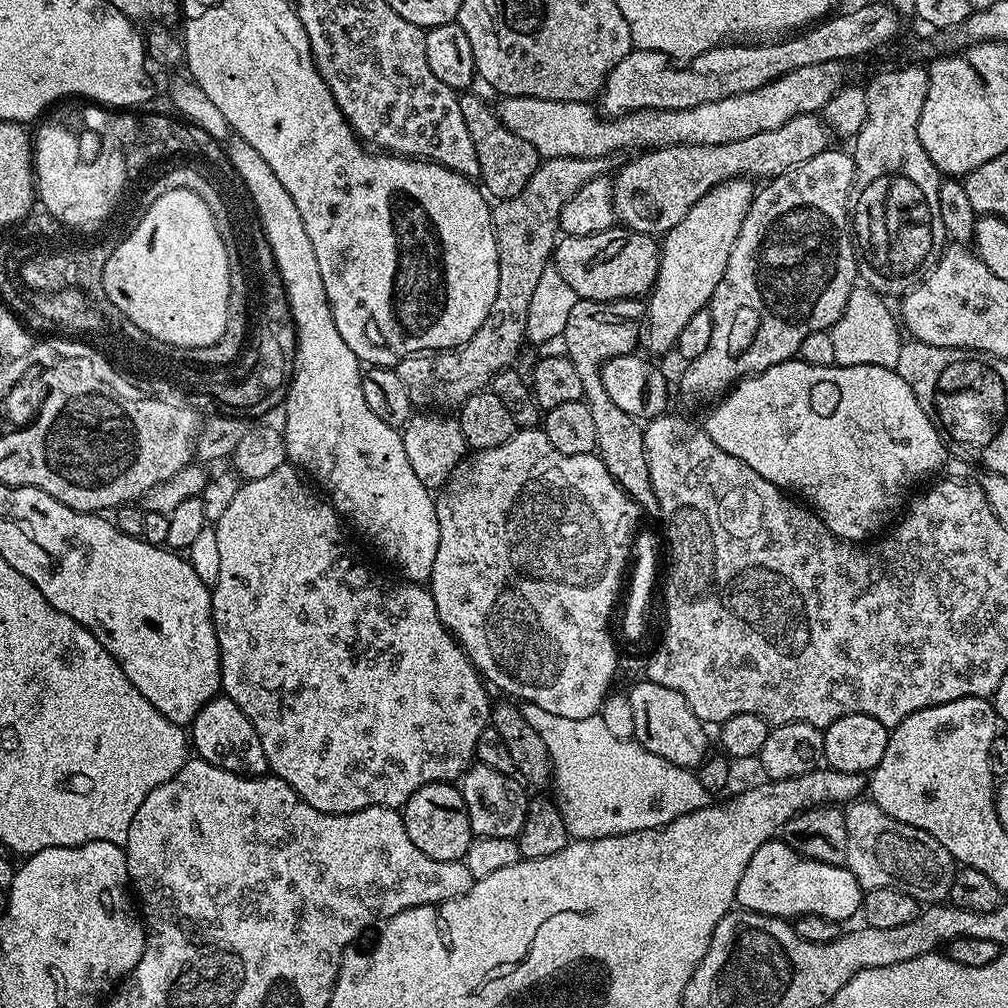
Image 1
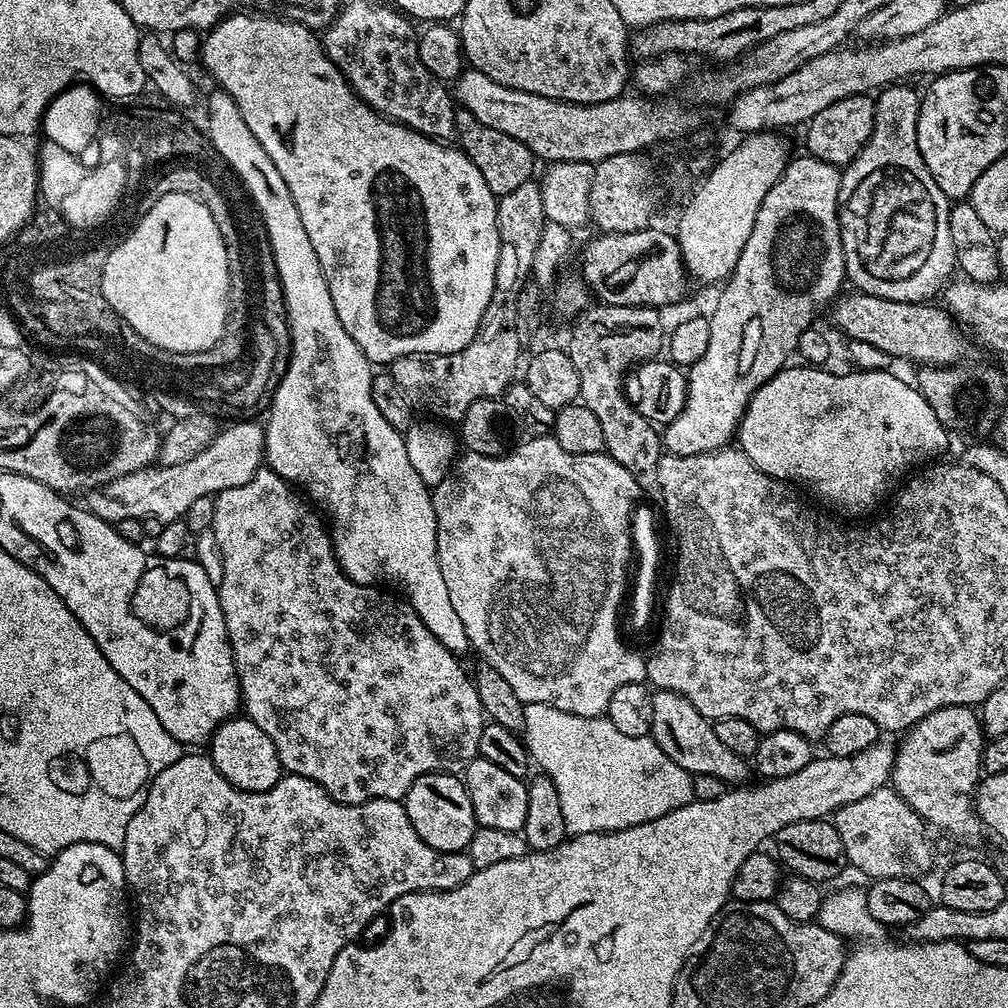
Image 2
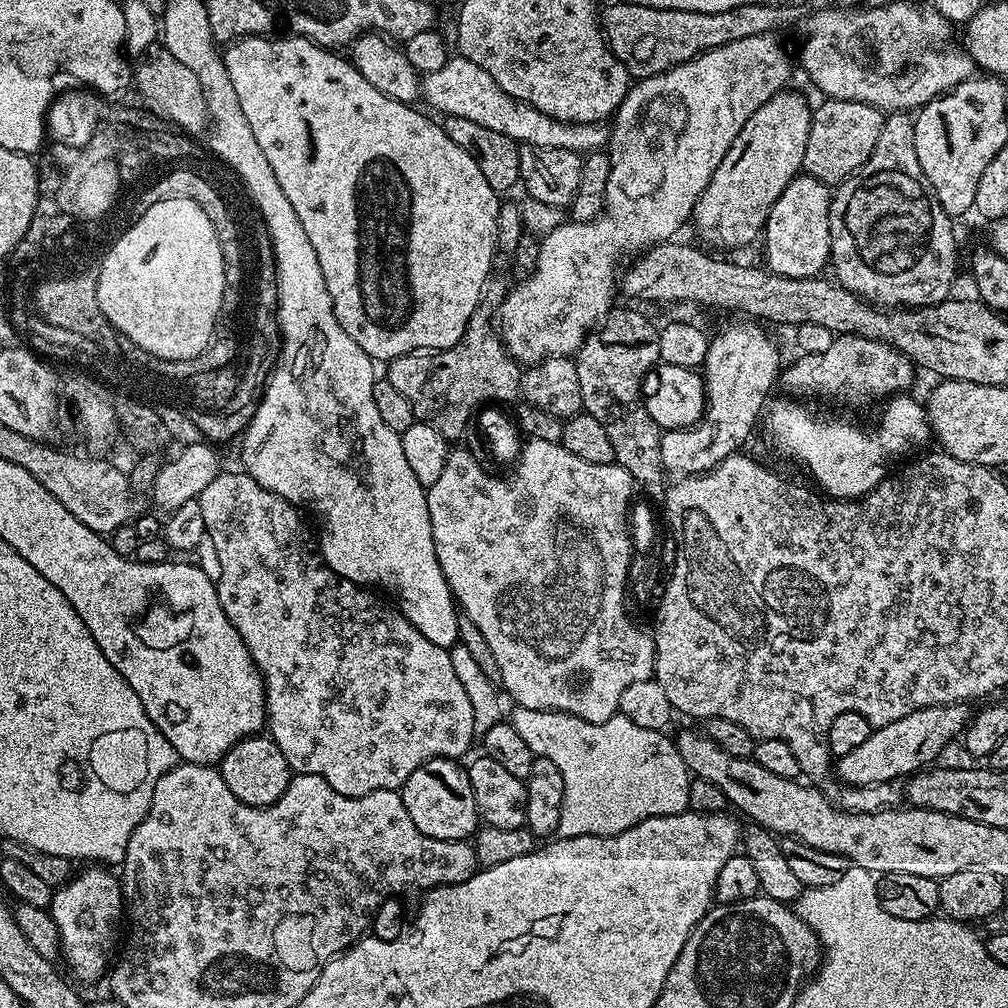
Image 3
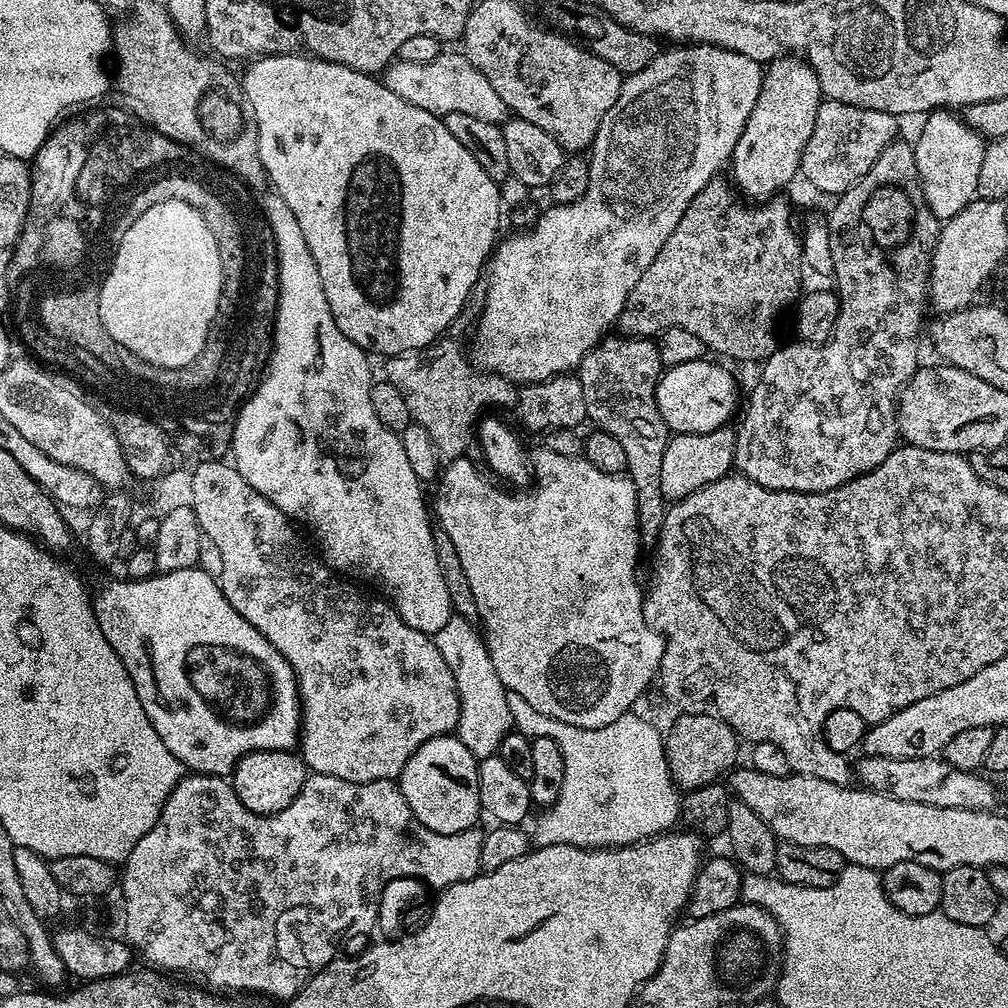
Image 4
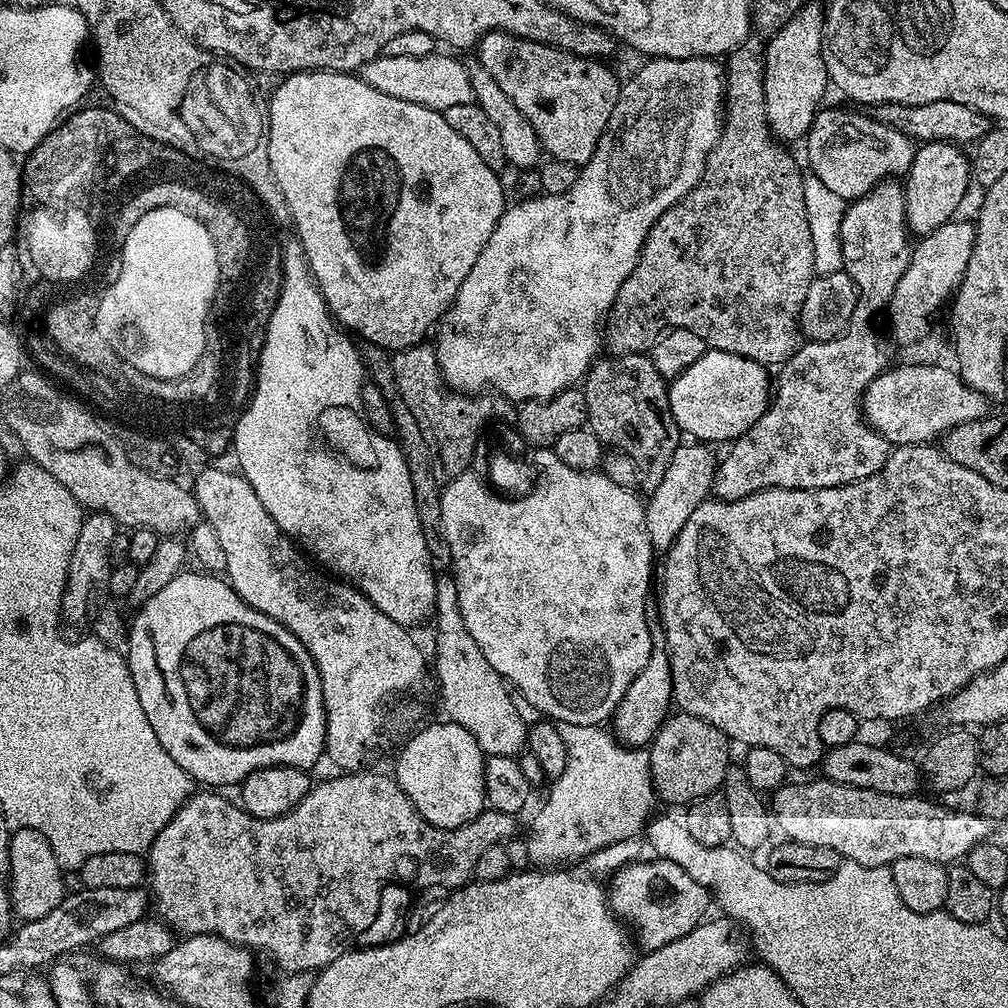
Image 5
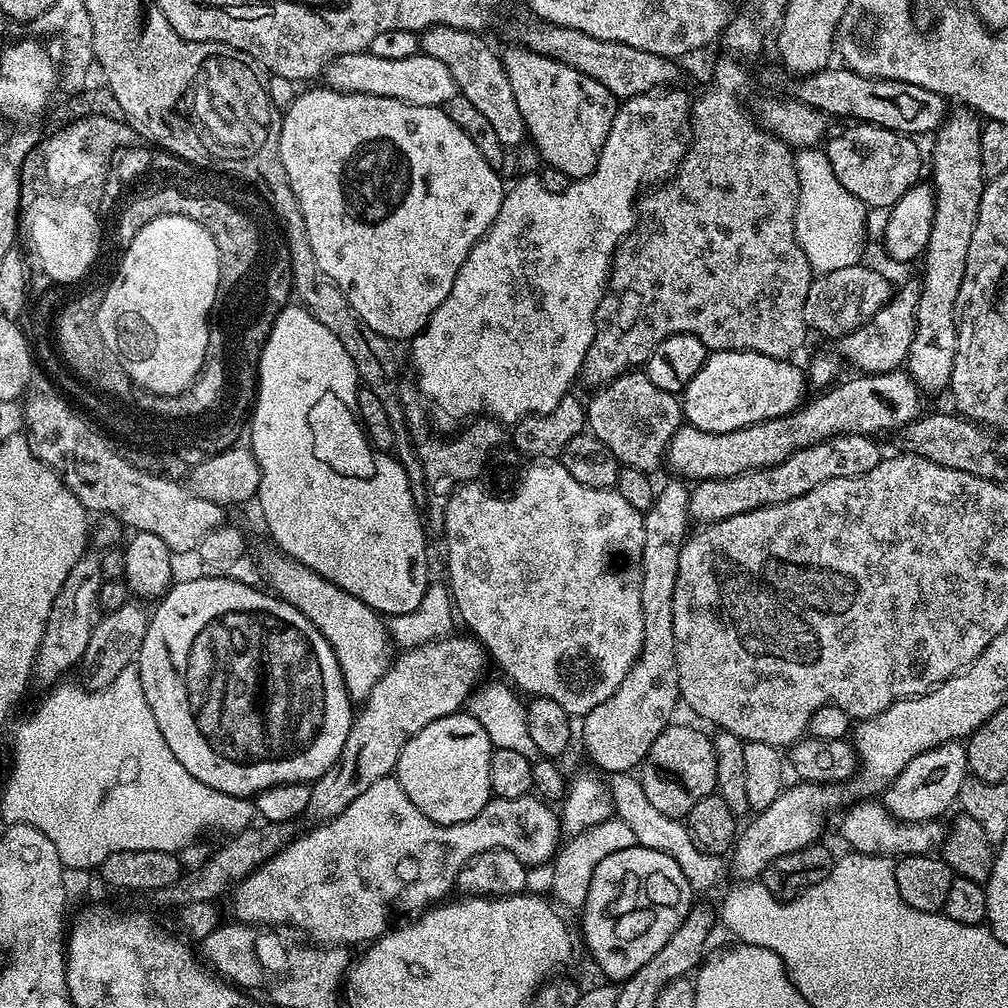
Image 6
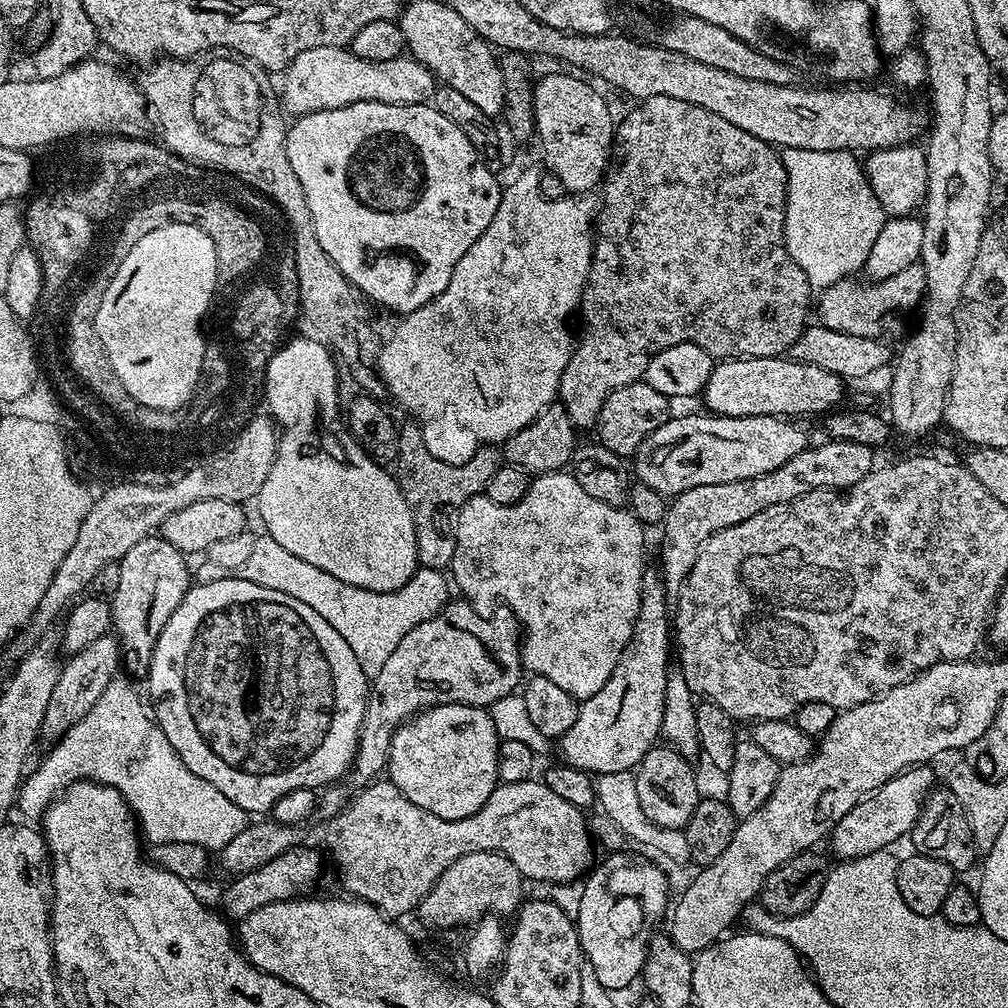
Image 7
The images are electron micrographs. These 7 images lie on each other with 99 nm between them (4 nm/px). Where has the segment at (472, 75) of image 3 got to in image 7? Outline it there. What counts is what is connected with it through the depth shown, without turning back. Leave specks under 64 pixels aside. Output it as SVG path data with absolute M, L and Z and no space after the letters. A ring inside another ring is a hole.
M318 46L314 50L302 50L298 58L283 73L284 104L292 114L334 110L354 102L386 102L387 104L423 104L431 101L438 81L422 62L407 55L390 62L366 62L347 47Z

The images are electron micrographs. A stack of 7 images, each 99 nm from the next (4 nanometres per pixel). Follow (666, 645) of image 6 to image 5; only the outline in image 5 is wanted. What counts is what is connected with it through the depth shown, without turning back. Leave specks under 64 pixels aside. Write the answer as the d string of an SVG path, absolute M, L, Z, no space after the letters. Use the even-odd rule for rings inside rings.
M684 442L674 450L674 458L670 458L670 466L666 466L666 474L662 474L662 482L647 497L644 504L646 518L646 534L652 543L653 553L663 554L674 542L678 530L686 526L690 514L698 510L698 506L709 499L712 483L716 477L718 456L711 452L704 442ZM658 622L651 625L652 629L652 653L646 662L646 666L630 682L630 690L622 698L622 702L610 717L610 728L617 740L629 748L643 749L651 745L652 740L670 715L673 707L672 699L672 671L670 670L670 658L668 650L664 647L664 627Z

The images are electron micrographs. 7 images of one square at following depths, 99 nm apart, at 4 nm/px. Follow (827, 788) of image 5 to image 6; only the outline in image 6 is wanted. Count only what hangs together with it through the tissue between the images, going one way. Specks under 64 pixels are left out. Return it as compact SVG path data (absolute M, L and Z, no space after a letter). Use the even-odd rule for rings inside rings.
M864 798L853 804L856 804L853 808L845 807L843 809L843 812L845 811L844 817L840 820L840 832L844 835L845 842L848 843L847 847L853 852L861 852L867 856L890 856L899 858L901 856L922 856L939 849L943 845L946 828L945 825L940 825L941 821L939 819L922 820L920 822L899 820L898 817L892 815L884 807L883 803L877 802L872 798Z

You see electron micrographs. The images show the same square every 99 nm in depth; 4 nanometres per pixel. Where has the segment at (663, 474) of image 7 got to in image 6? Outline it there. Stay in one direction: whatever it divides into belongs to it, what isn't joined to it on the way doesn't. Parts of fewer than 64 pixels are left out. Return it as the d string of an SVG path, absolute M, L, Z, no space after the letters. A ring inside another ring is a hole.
M907 371L883 372L873 376L852 374L849 380L842 381L837 388L817 400L809 399L789 416L779 416L726 434L682 426L668 443L666 464L676 471L673 473L677 477L688 482L730 478L757 468L781 464L790 454L821 444L823 440L831 440L833 436L891 433L921 415L920 399L920 387Z

